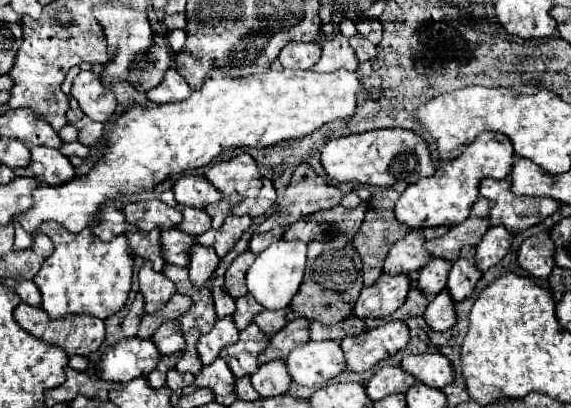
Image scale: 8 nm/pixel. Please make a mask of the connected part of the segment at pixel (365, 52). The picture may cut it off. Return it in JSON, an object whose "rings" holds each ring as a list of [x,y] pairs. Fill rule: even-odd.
{"rings":[[[355,35],[355,37],[349,39],[349,43],[351,43],[351,47],[355,49],[355,53],[357,53],[357,57],[359,57],[361,63],[363,63],[363,61],[371,61],[371,59],[377,57],[377,47],[375,47],[371,41],[367,41],[367,37]]]}

